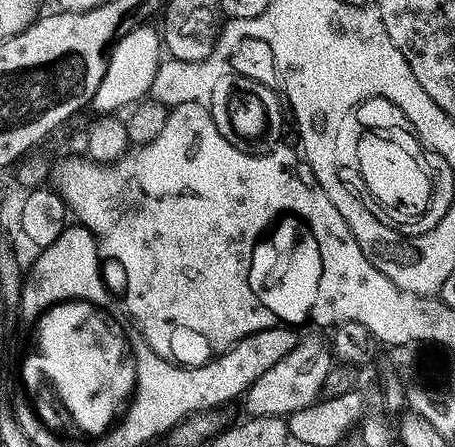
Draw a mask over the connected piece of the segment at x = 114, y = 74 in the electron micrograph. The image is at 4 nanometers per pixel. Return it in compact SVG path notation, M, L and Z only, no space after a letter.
M144 24L131 29L113 45L109 53L109 65L105 67L105 73L99 82L99 90L95 90L93 95L92 111L113 114L116 113L113 112L116 108L121 108L124 104L136 105L150 95L155 76L163 68L163 36L156 27L153 29L151 25Z

